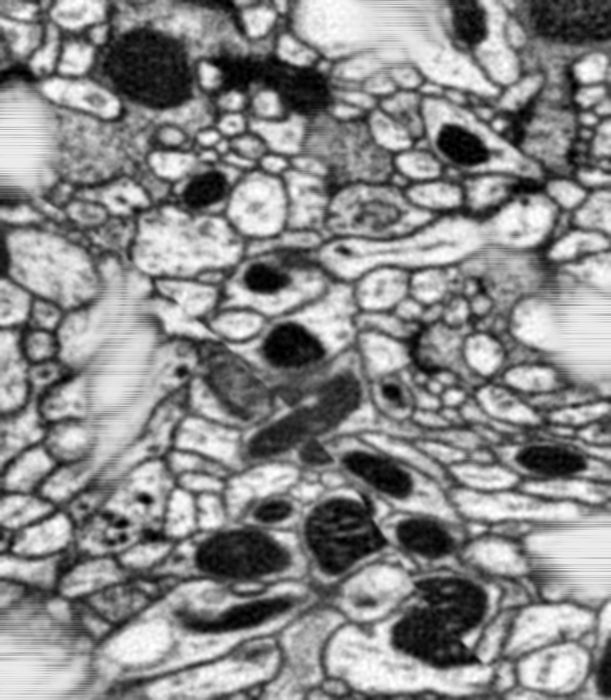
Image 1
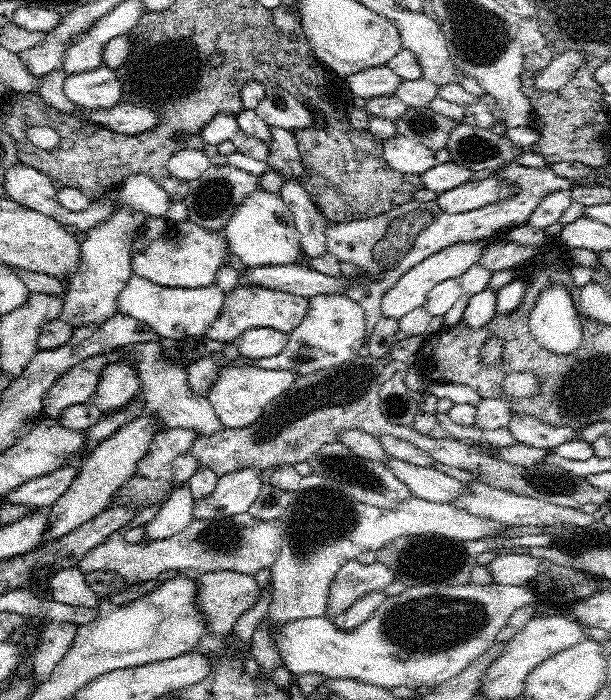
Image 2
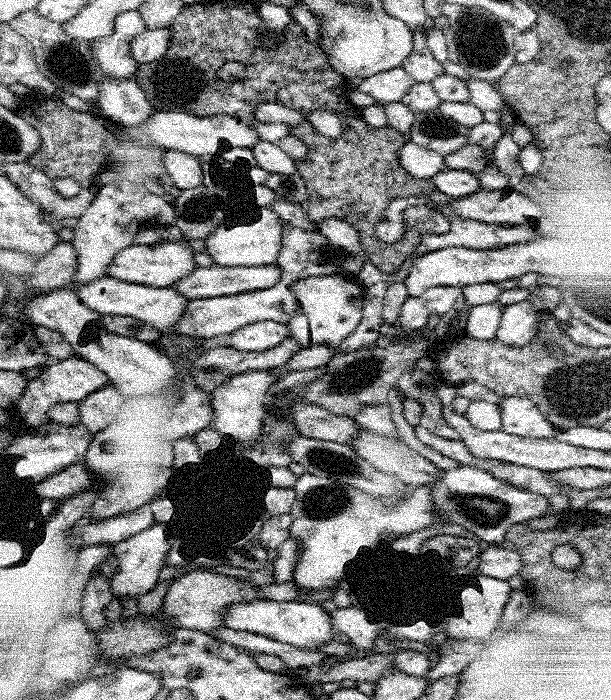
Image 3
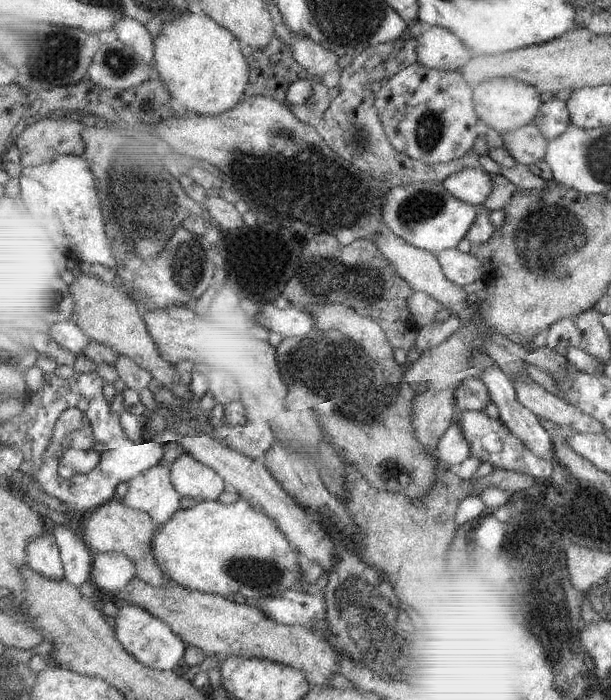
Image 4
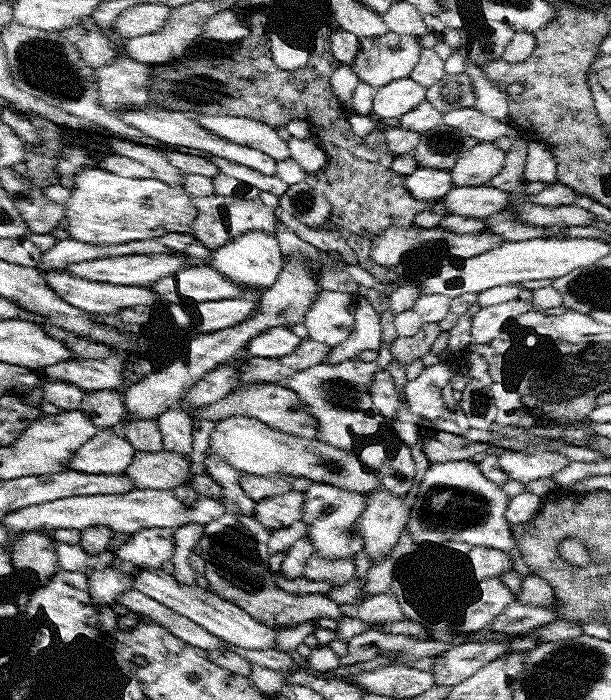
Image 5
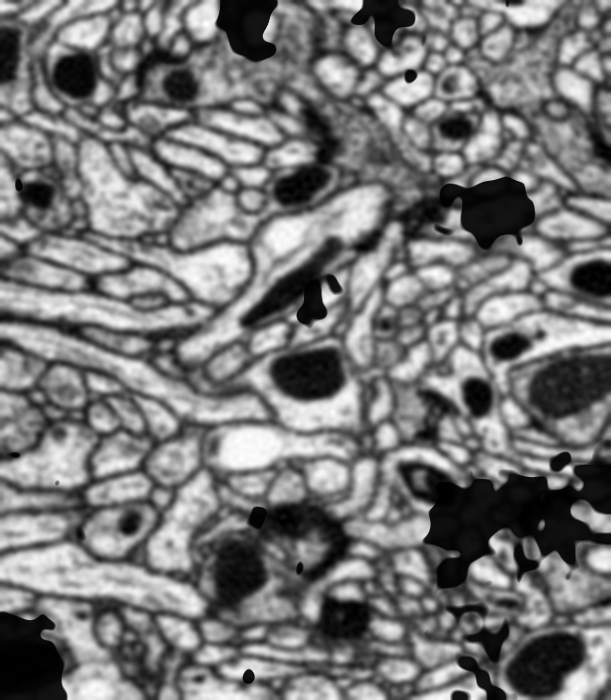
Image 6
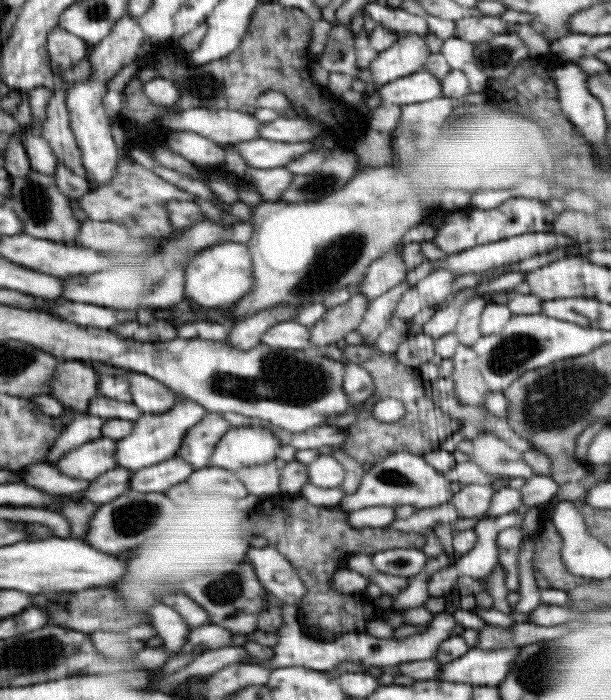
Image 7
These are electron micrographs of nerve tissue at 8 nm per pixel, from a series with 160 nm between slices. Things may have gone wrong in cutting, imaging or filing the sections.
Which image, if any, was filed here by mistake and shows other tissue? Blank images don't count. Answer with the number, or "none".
4

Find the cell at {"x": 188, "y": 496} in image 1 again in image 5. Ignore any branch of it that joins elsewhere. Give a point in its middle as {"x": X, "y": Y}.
{"x": 147, "y": 550}

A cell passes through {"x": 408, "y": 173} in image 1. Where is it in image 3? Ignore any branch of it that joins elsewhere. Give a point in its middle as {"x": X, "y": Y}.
{"x": 454, "y": 184}

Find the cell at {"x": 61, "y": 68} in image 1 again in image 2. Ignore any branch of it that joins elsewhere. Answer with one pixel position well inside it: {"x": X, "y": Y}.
{"x": 96, "y": 89}

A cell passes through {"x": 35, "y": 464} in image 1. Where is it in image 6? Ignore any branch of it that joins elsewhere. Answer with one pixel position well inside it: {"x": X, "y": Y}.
{"x": 61, "y": 462}

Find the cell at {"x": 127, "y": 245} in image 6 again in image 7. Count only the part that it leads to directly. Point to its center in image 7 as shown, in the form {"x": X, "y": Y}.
{"x": 222, "y": 275}

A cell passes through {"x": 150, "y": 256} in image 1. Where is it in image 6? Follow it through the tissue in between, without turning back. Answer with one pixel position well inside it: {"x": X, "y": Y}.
{"x": 89, "y": 259}

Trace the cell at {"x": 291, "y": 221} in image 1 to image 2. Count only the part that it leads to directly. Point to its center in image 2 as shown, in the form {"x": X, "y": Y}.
{"x": 311, "y": 224}

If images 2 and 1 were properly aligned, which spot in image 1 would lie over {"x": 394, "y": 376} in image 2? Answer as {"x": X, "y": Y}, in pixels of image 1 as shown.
{"x": 390, "y": 362}

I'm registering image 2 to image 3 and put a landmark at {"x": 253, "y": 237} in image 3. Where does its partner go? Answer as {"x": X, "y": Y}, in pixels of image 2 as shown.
{"x": 256, "y": 236}

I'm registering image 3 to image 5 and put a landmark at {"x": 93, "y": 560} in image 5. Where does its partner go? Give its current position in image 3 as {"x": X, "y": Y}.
{"x": 96, "y": 577}

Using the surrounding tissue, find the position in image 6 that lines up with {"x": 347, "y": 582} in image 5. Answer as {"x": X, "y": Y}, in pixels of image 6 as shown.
{"x": 364, "y": 555}

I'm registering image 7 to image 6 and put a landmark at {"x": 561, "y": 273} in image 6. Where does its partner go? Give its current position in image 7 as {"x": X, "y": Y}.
{"x": 548, "y": 277}

